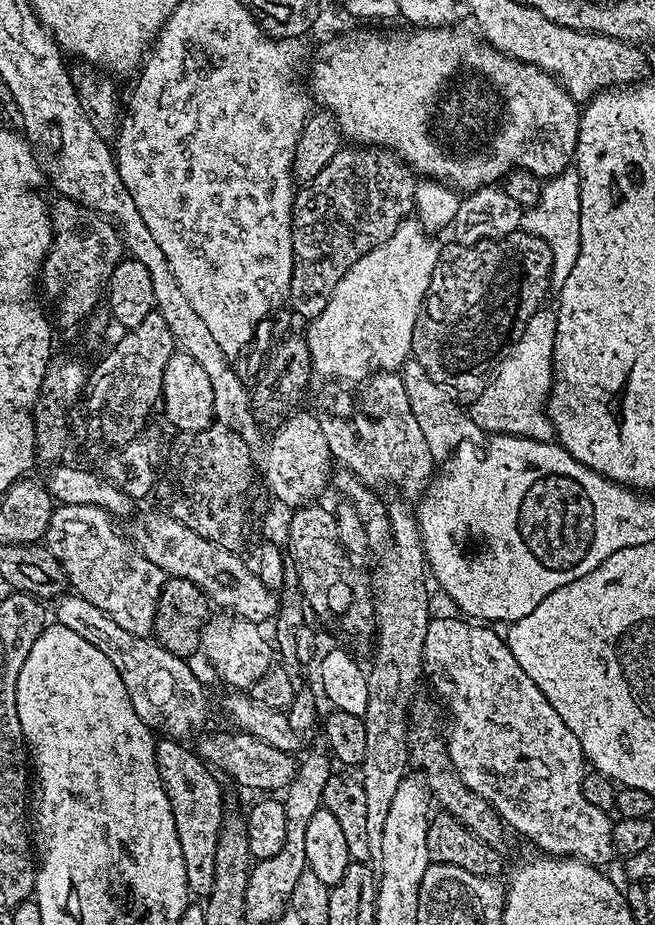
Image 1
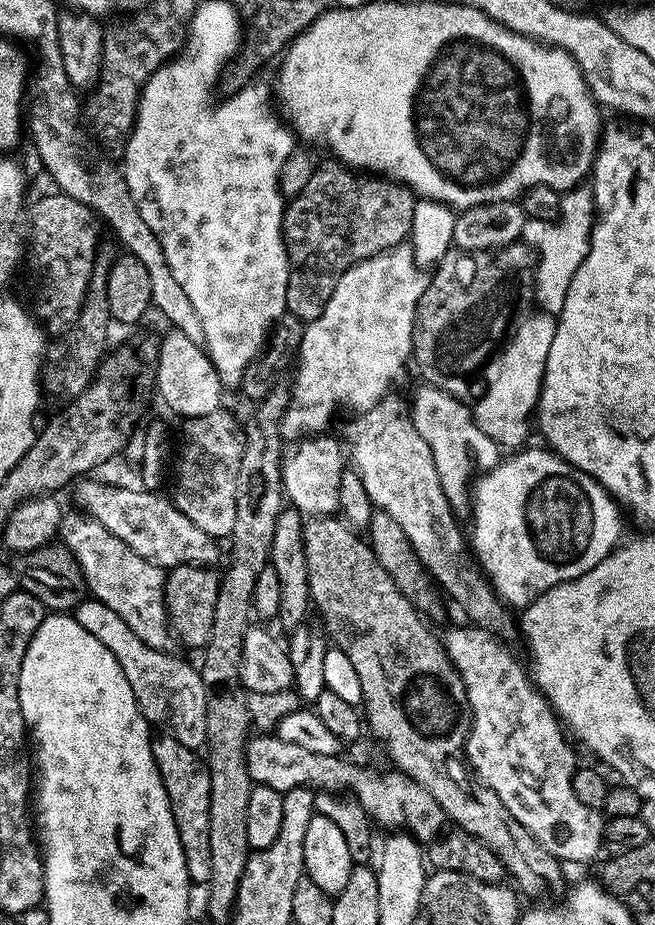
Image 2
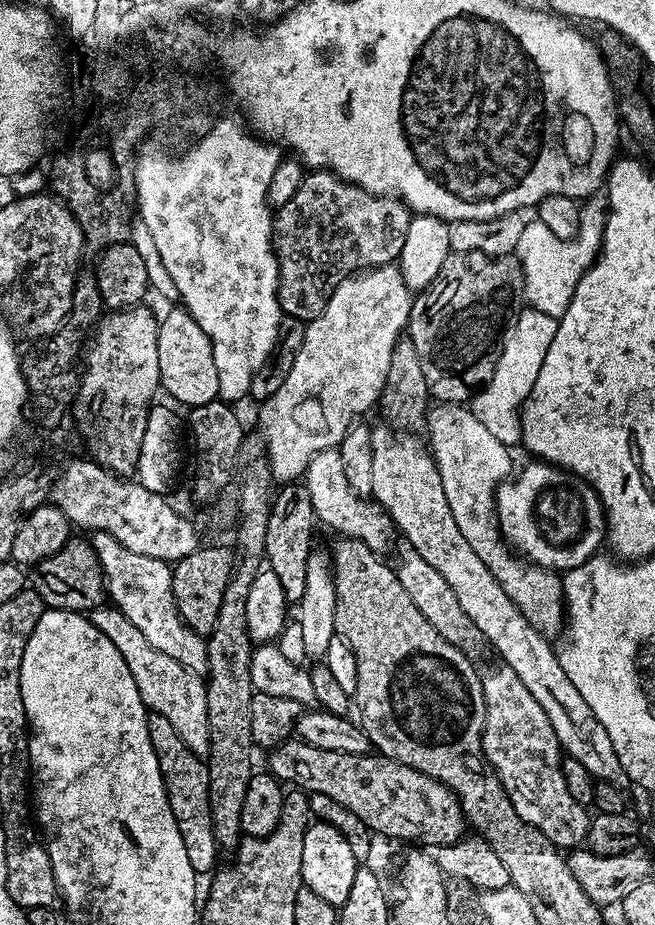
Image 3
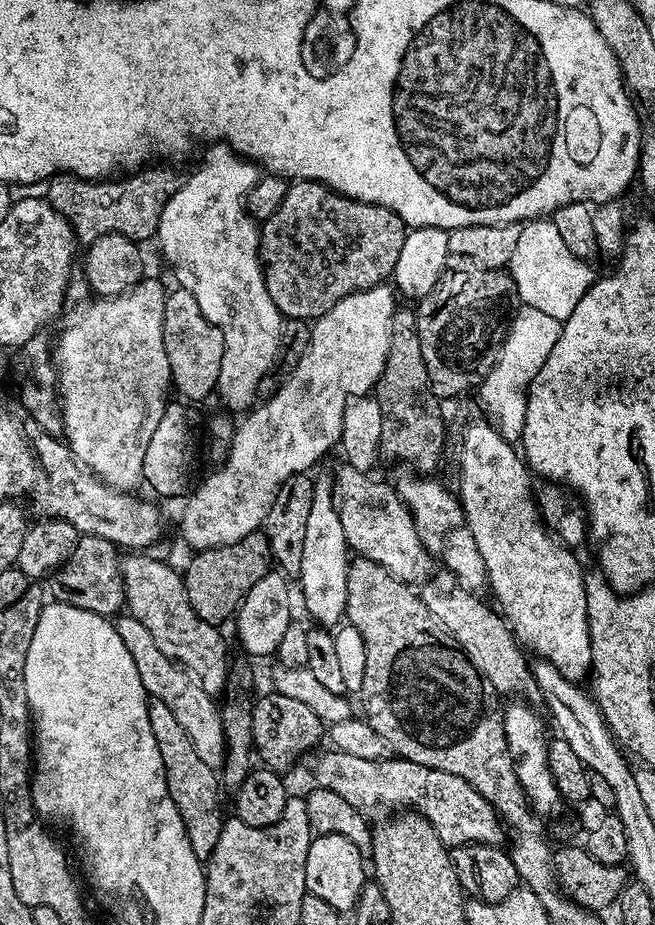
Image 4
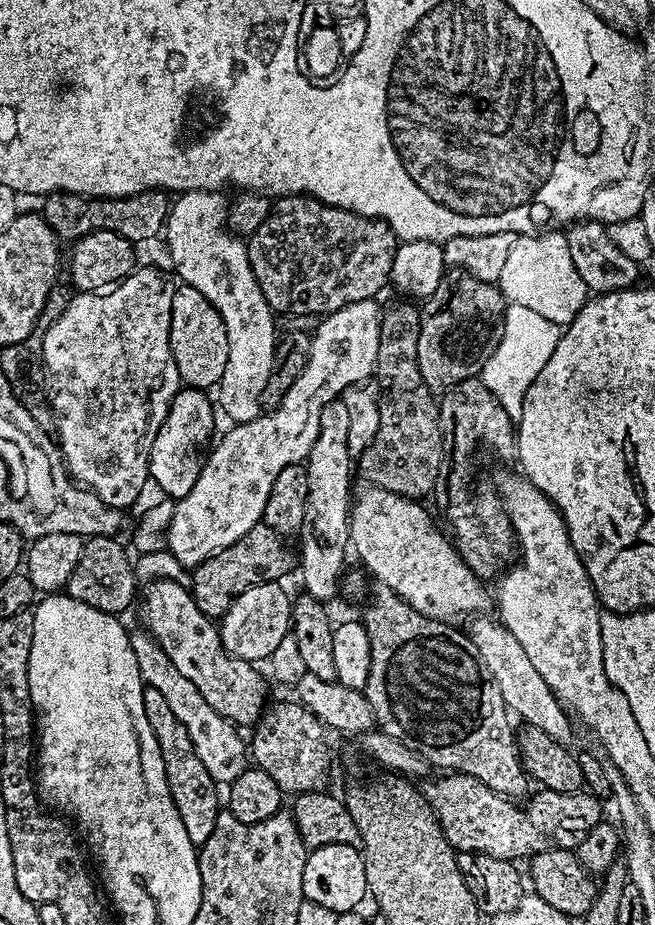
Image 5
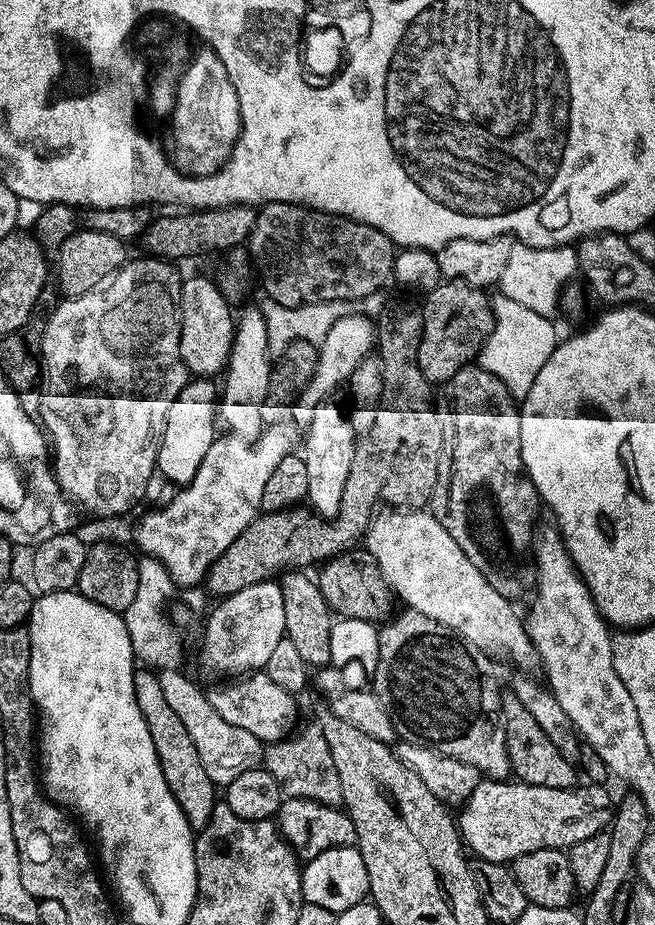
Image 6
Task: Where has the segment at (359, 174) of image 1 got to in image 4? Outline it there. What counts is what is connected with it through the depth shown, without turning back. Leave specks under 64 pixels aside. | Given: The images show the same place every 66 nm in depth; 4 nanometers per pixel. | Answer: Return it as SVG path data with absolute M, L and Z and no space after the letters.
M298 180L289 183L286 190L286 198L282 198L282 206L278 206L278 210L274 210L274 214L270 214L270 218L266 218L259 225L259 230L260 263L264 266L266 290L270 290L270 298L274 298L274 306L279 310L281 317L288 320L306 320L309 322L315 322L320 317L325 316L335 304L342 302L342 298L385 283L393 275L398 261L398 254L401 253L403 240L406 235L406 225L402 222L402 218L398 218L398 214L394 210L390 210L386 206L367 204L361 200L344 196L341 192L336 192L333 188L328 188L325 184L318 183L317 180Z

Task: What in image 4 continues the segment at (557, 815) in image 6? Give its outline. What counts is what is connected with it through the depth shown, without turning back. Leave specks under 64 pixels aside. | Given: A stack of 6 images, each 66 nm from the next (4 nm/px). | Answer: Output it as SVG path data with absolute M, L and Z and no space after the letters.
M333 748L326 749L314 762L312 772L317 787L333 790L341 795L355 809L370 820L387 819L393 812L401 808L415 810L427 818L433 830L445 847L460 848L466 844L501 845L506 838L506 832L500 823L500 817L492 804L484 798L464 778L449 774L433 767L420 766L418 763L402 760L397 756L387 756L382 760L357 758L354 754L346 754Z

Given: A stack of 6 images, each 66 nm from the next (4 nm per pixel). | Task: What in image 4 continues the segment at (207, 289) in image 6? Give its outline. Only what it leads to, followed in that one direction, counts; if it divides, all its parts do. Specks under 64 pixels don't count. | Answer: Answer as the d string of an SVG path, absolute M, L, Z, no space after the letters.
M175 287L165 297L163 342L166 358L170 362L173 387L179 389L188 400L198 400L212 394L217 386L218 375L221 374L225 343L222 341L222 332L206 319L194 296L185 288Z

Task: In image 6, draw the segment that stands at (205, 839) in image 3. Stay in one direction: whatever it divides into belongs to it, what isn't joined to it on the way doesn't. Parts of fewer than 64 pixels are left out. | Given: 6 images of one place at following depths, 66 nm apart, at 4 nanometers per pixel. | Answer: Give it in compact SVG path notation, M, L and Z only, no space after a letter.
M137 671L134 678L134 698L138 702L138 710L142 710L142 718L146 718L146 726L160 759L166 786L170 786L170 794L174 794L182 814L186 814L188 825L194 830L204 828L214 814L214 806L218 802L218 786L212 781L210 774L206 774L202 762L198 762L198 750L194 750L190 733L186 726L182 726L178 714L170 710L170 702L166 702L166 697L162 694L162 682L155 671Z

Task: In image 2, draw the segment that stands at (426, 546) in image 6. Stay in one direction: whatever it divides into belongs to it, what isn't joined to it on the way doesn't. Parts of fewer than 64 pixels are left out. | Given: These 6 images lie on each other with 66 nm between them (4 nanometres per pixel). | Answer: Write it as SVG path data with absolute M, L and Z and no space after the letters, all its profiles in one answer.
M312 434L301 439L292 453L283 457L280 479L289 505L296 507L302 514L330 516L340 506L340 478L345 475L346 452L341 441L329 434Z

